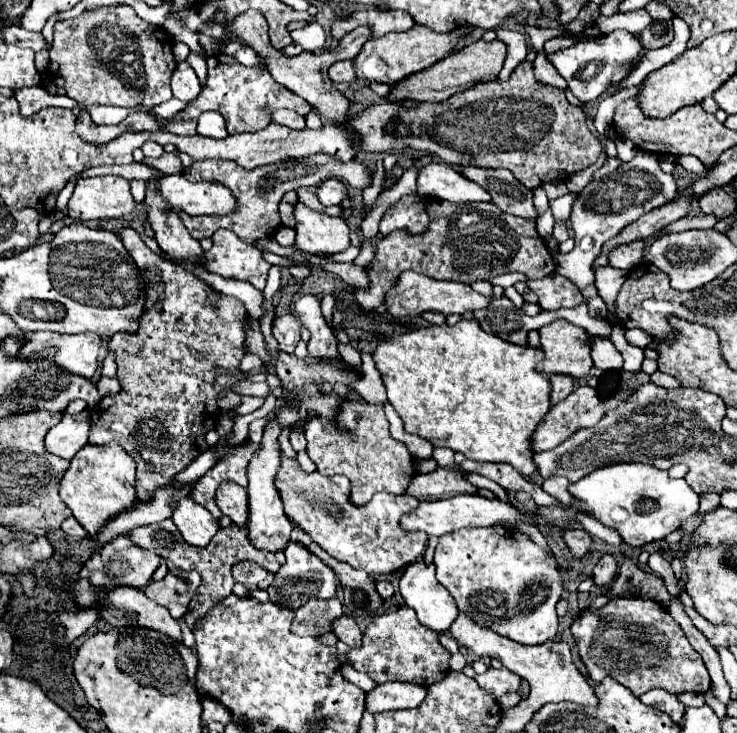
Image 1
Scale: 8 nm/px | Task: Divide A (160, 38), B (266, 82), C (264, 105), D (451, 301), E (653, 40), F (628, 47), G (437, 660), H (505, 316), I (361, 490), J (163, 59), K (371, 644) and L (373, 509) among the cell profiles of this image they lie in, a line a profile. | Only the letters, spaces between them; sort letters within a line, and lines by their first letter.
A J
B C
D
E
F
G K
H
I
L

